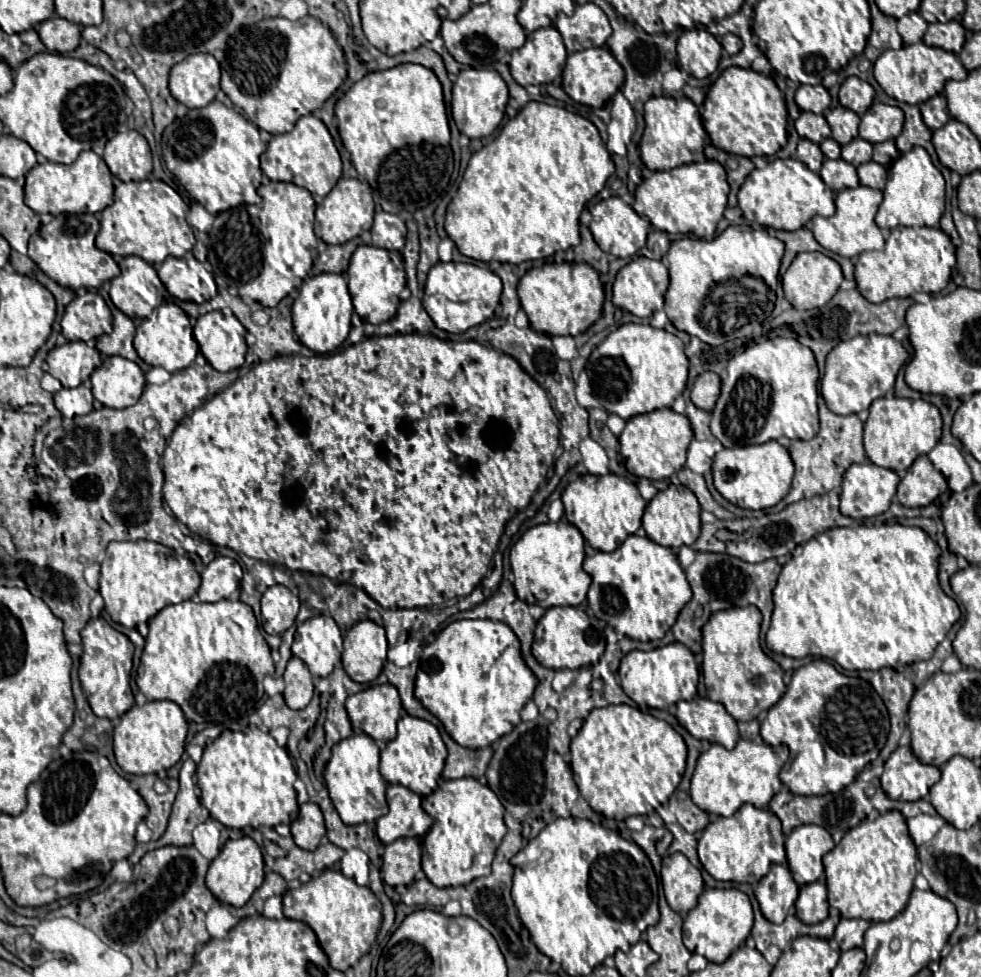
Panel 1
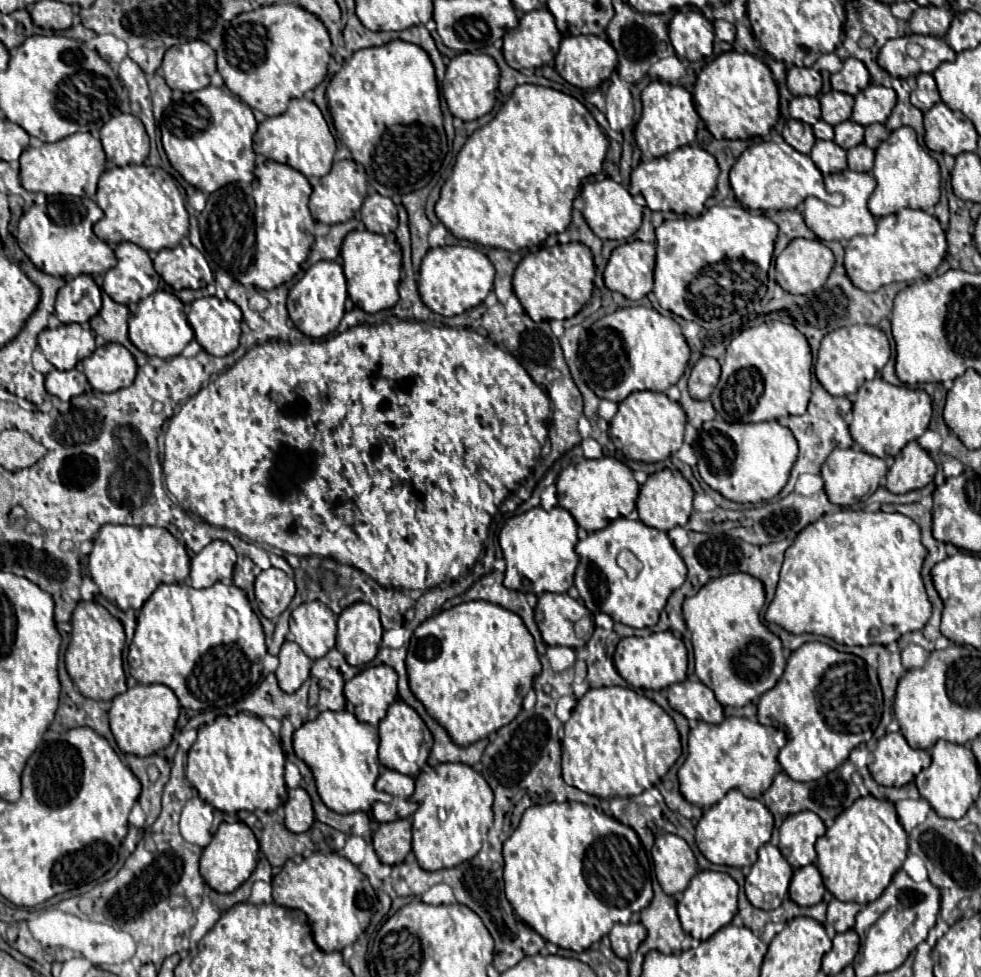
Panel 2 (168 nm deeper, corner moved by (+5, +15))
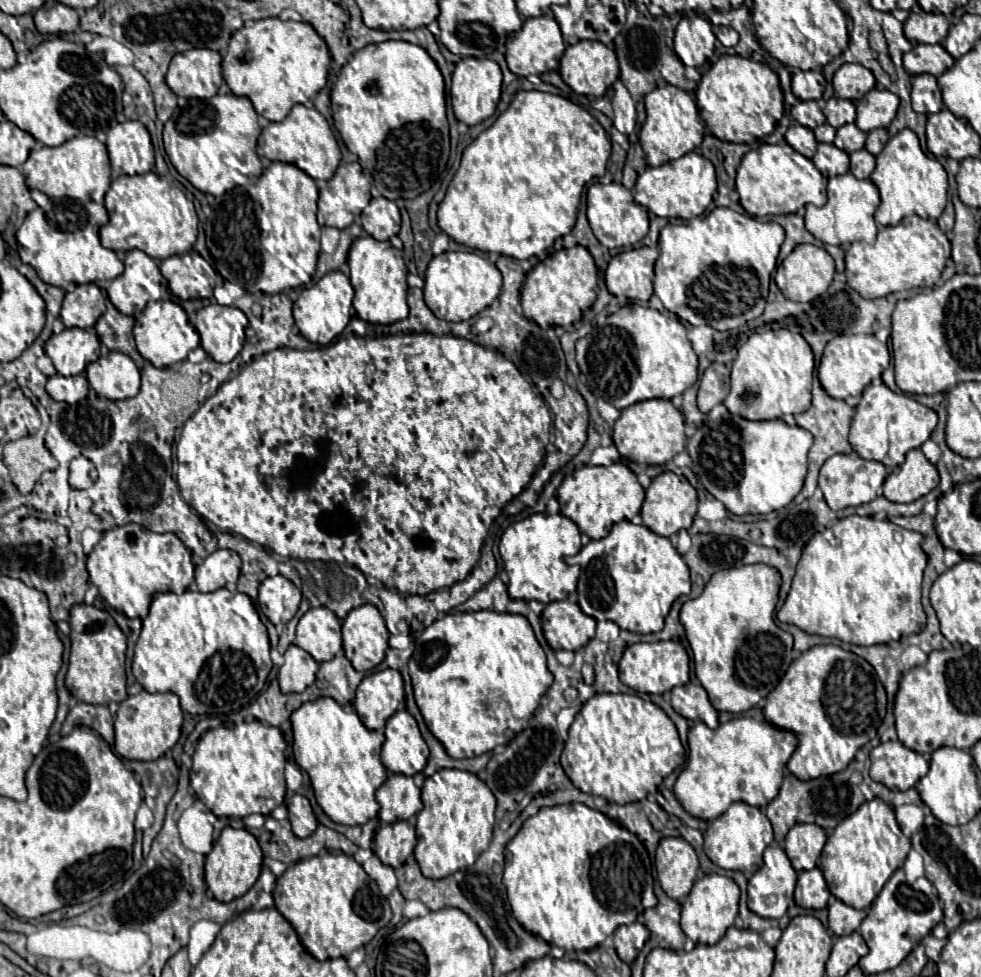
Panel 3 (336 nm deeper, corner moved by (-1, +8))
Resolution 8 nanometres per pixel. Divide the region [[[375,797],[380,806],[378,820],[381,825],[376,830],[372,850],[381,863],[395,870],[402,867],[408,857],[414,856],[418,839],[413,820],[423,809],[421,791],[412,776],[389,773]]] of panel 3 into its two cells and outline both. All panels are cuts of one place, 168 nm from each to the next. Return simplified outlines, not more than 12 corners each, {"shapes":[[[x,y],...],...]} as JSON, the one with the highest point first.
{"shapes":[[[389,773],[375,797],[381,824],[423,809],[412,776]],[[413,821],[381,824],[372,850],[395,870],[414,856]]]}

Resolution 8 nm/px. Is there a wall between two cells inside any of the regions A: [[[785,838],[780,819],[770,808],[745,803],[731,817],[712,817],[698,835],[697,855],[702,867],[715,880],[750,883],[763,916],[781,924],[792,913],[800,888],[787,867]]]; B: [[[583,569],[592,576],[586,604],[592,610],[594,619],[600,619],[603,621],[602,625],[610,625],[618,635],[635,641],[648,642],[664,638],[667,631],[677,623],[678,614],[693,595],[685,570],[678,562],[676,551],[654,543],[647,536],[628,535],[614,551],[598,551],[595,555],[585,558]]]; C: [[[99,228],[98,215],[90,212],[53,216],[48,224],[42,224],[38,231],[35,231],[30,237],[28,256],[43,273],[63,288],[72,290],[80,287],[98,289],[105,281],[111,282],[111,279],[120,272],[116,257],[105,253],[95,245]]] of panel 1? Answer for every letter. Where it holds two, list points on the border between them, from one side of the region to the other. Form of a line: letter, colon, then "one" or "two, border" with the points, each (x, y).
A: two, border (786, 864), (774, 863), (753, 886)
B: one
C: one

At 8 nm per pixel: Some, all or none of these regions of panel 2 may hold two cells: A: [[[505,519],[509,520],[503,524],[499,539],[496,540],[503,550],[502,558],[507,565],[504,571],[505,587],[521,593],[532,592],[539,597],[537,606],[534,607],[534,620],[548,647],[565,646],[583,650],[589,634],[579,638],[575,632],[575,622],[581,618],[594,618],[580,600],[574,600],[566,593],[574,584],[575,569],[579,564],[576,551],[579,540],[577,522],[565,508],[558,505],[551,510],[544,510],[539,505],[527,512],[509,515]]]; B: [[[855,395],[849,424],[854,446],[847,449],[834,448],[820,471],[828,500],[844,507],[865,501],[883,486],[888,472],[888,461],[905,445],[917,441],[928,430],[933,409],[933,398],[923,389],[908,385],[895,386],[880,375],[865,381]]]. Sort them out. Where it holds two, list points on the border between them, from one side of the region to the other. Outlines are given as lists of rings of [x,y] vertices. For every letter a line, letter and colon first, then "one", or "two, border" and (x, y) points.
A: two, border (565, 593), (546, 591), (537, 596)
B: two, border (854, 446), (858, 446), (863, 451), (887, 461)

